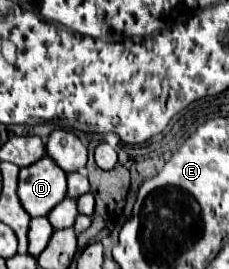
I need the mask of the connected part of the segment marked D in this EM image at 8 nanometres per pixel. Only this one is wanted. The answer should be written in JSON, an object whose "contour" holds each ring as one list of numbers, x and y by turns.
{"contour":[[43,156,39,162,21,168,17,196,31,218,47,216,67,194,65,172]]}

